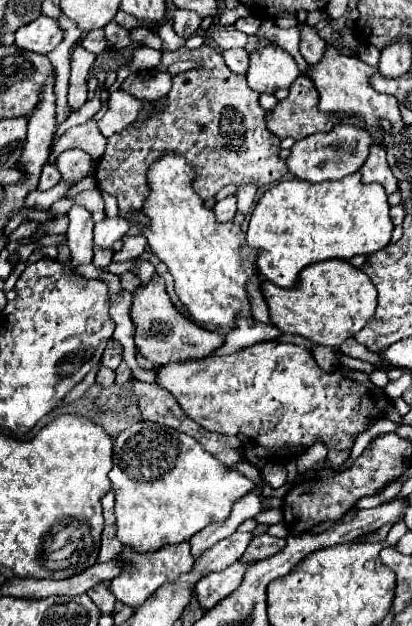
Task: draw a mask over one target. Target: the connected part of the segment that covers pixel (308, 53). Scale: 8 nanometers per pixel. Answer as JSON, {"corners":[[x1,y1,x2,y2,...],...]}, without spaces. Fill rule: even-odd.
{"corners":[[305,25,301,29,301,43,299,43,299,51,305,57,305,61,309,65,317,65,323,55,325,55,325,41,317,35,317,31,309,25]]}

